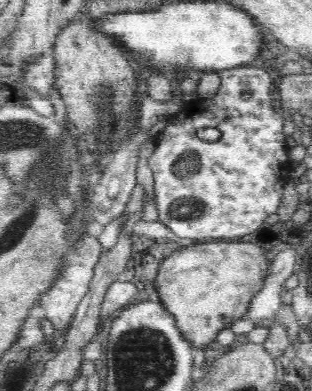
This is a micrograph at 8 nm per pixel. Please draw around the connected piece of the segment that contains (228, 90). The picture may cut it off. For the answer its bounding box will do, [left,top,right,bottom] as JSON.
[148,63,293,241]

